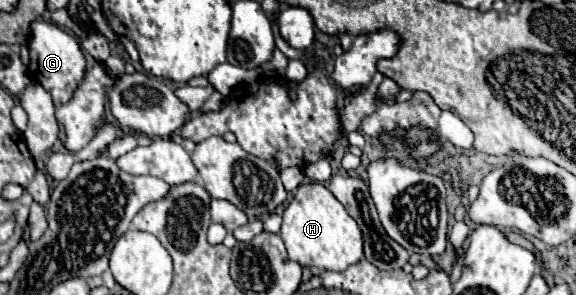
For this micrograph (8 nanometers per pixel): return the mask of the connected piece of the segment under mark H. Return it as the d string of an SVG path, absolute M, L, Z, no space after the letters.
M301 184L283 212L281 234L287 254L301 266L343 272L363 258L363 234L345 206L323 184Z

